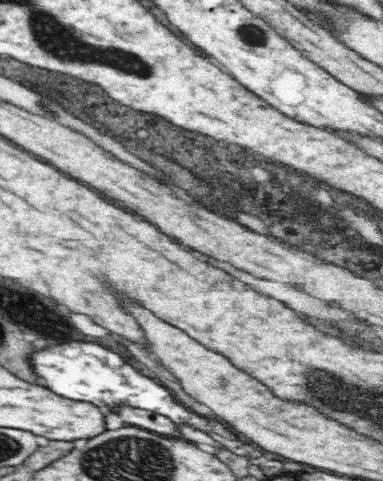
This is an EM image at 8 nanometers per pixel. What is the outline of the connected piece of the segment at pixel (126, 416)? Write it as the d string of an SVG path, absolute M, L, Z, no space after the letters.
M115 405L108 410L120 416L129 425L135 425L153 433L161 434L161 436L171 436L171 434L179 436L180 434L177 432L178 425L171 422L170 418L155 414L155 412L151 412L150 410L133 408L129 405Z

